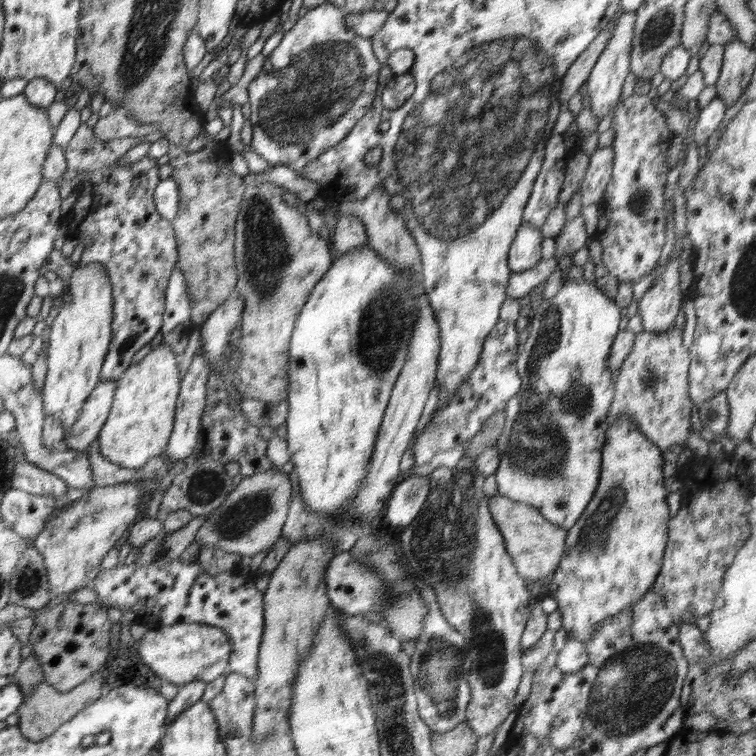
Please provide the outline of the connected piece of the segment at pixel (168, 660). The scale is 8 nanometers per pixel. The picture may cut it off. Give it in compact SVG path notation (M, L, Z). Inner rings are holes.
M178 623L147 629L138 643L138 654L143 664L154 674L178 687L196 679L204 682L216 680L227 675L230 659L230 640L219 627L197 624Z

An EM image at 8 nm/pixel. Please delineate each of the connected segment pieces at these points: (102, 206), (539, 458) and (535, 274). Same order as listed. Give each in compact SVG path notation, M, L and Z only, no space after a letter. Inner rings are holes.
M120 156L114 163L98 170L80 171L80 180L74 184L76 203L69 214L68 237L77 238L84 244L80 264L102 264L109 273L113 286L113 340L106 355L105 367L101 370L101 380L118 380L131 365L132 356L150 342L160 328L165 310L165 291L172 276L174 264L178 260L177 242L171 221L162 218L154 204L154 190L161 181L158 177L158 162L152 157L143 157L131 164L124 164Z
M567 280L551 299L543 299L534 311L529 336L520 347L516 368L522 386L504 408L505 424L494 447L500 451L496 477L497 492L536 508L551 524L568 531L580 519L599 484L602 448L606 442L608 411L614 390L608 357L622 309L593 282Z
M553 256L550 259L542 259L530 270L513 273L506 287L506 296L521 299L530 290L539 290L558 266L558 259Z

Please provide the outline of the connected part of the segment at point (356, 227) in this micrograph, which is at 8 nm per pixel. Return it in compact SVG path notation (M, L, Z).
M350 213L340 216L334 230L334 239L332 242L334 248L338 250L336 253L338 256L356 249L356 247L366 245L367 234L364 223Z

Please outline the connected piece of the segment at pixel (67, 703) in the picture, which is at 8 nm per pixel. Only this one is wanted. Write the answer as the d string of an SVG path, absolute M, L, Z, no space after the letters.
M99 670L68 692L60 692L53 685L43 680L42 684L34 687L34 691L25 697L22 706L18 707L17 712L20 718L17 726L31 741L38 742L49 738L50 735L54 734L54 731L58 730L58 727L68 723L78 712L84 711L86 707L100 698L102 682L104 682L104 676Z

